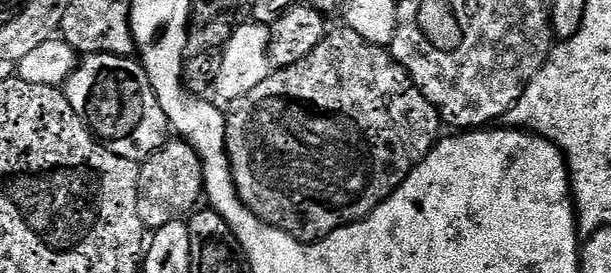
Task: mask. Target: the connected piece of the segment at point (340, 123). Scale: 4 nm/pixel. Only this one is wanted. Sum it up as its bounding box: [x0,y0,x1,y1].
[225,27,443,244]

